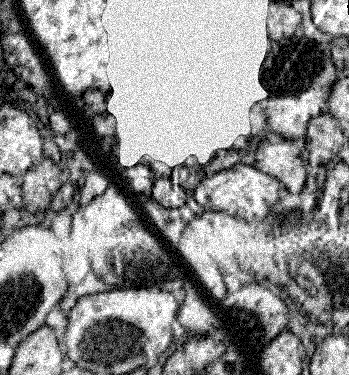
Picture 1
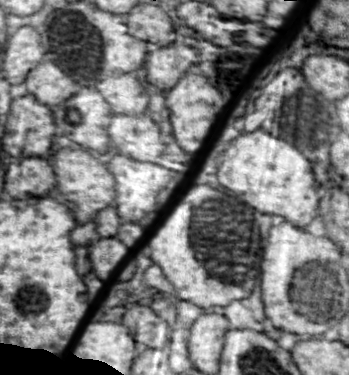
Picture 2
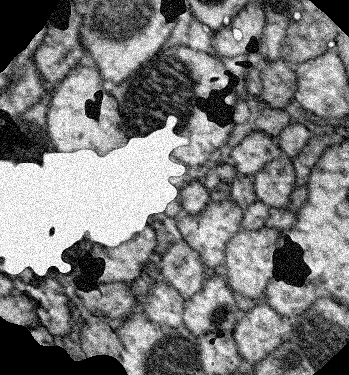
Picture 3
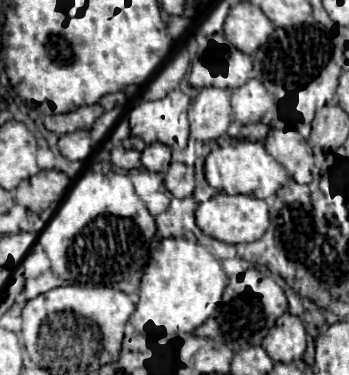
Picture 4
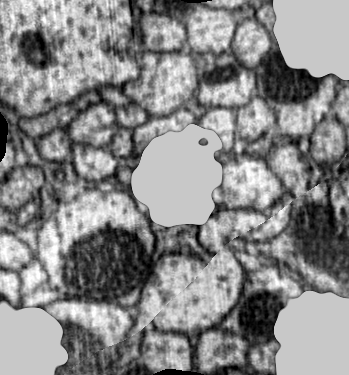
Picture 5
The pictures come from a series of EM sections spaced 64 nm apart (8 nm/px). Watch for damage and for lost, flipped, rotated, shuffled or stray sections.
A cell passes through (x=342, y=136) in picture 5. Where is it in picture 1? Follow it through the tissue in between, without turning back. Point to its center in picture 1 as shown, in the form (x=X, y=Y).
(x=325, y=139)

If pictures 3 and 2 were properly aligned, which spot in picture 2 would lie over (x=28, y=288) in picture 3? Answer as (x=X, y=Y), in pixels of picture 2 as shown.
(x=244, y=26)

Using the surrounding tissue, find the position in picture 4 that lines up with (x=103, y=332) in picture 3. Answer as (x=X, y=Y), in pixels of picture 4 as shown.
(x=318, y=133)

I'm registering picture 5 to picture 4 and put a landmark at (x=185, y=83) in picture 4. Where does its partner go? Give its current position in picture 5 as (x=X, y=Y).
(x=192, y=103)

